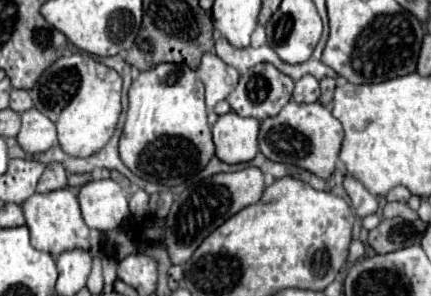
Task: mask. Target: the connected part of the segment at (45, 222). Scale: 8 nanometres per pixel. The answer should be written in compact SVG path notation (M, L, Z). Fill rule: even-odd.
M57 189L51 193L35 193L23 203L27 227L31 231L31 243L35 249L45 251L53 257L57 257L63 251L69 249L91 249L95 239L93 231L85 225L81 217L81 209L77 203L77 197L69 189Z

